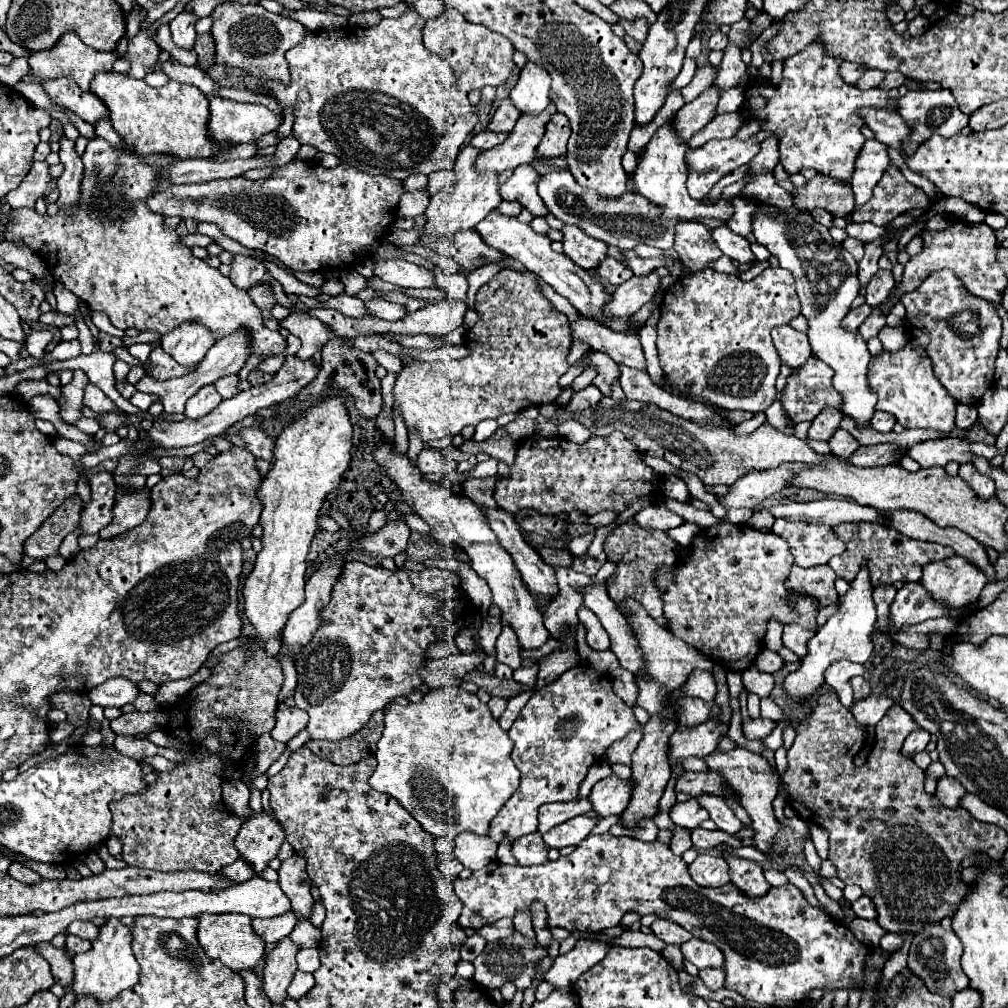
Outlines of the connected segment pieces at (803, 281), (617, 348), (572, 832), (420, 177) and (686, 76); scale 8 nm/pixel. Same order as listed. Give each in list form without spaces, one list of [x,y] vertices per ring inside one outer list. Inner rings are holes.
[[[758,210],[758,214],[754,216],[752,232],[754,232],[754,238],[762,246],[766,246],[772,252],[772,256],[778,258],[780,266],[790,270],[796,278],[796,292],[800,296],[802,314],[808,318],[808,326],[810,326],[808,338],[810,338],[812,350],[822,362],[826,362],[834,370],[832,384],[838,390],[838,394],[842,396],[842,414],[852,418],[860,428],[870,426],[870,418],[876,412],[876,394],[872,392],[872,388],[868,384],[868,364],[870,364],[872,356],[860,334],[852,334],[852,332],[846,332],[840,328],[840,320],[848,314],[852,300],[858,296],[858,282],[856,282],[858,264],[856,264],[856,260],[852,258],[852,254],[848,250],[842,248],[840,242],[834,242],[830,238],[830,232],[826,226],[814,222],[808,214],[802,214],[798,220],[786,220],[782,216],[780,218],[766,216],[764,210]]]
[[[578,314],[578,320],[570,322],[570,330],[574,340],[588,342],[592,350],[600,350],[608,354],[618,364],[646,372],[644,352],[636,334],[620,334],[608,328],[606,324],[588,318],[584,314]]]
[[[578,816],[578,818],[572,818],[568,822],[562,822],[560,826],[554,826],[552,830],[548,830],[544,834],[544,842],[550,846],[550,848],[564,848],[564,846],[576,846],[580,844],[588,834],[590,830],[596,826],[598,822],[594,818],[588,818],[588,816]]]
[[[410,174],[404,184],[406,184],[406,192],[414,192],[426,184],[426,174]]]
[[[686,58],[686,60],[684,60],[684,66],[682,66],[682,70],[680,70],[680,74],[678,74],[670,84],[668,84],[668,92],[682,90],[686,84],[690,84],[690,80],[692,80],[696,68],[698,68],[698,66],[696,66],[696,60]]]

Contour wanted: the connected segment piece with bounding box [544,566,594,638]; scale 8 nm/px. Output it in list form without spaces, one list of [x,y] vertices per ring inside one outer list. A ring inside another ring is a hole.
[[[554,566],[554,572],[558,580],[558,594],[552,600],[552,606],[544,610],[544,626],[548,628],[552,638],[558,638],[568,632],[566,628],[578,624],[576,612],[584,602],[584,596],[580,590],[582,586],[584,588],[592,586],[594,578],[562,566]]]

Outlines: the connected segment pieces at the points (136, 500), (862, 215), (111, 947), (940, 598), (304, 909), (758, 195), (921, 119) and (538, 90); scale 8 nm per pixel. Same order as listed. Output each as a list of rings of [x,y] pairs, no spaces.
[[[122,486],[116,488],[116,502],[112,508],[112,522],[104,526],[98,534],[100,538],[118,536],[138,524],[142,524],[150,510],[150,488],[142,486],[138,490],[126,490]]]
[[[894,164],[888,166],[880,182],[874,186],[872,198],[864,204],[858,206],[852,212],[854,222],[874,222],[878,226],[888,224],[894,216],[900,216],[902,212],[908,210],[909,200],[911,208],[925,207],[930,201],[924,190],[910,184],[902,170]]]
[[[108,918],[108,924],[100,928],[98,940],[92,942],[92,950],[84,954],[74,954],[72,962],[76,966],[74,984],[72,984],[72,992],[76,998],[94,996],[98,1002],[110,1002],[122,990],[128,990],[138,982],[140,966],[134,960],[130,948],[130,930],[124,924],[120,924],[120,920],[116,918]]]
[[[954,556],[950,564],[930,562],[922,572],[922,586],[938,604],[950,610],[974,604],[986,584],[984,574],[980,574],[976,566],[970,566],[960,556]]]
[[[294,854],[292,858],[284,860],[280,870],[280,888],[284,890],[284,894],[290,898],[292,902],[292,912],[298,916],[298,918],[310,918],[310,912],[312,912],[312,906],[314,906],[314,900],[310,896],[310,878],[306,874],[306,862],[304,858],[300,858],[298,854]]]
[[[766,138],[760,144],[760,152],[750,160],[748,168],[748,182],[742,188],[742,196],[754,200],[772,204],[778,208],[790,208],[794,204],[794,194],[778,186],[778,180],[774,176],[774,168],[778,164],[778,142],[776,138]]]
[[[938,88],[934,92],[932,90],[908,90],[908,94],[900,98],[900,116],[912,128],[912,142],[904,142],[906,150],[912,150],[912,146],[928,140],[932,134],[950,138],[968,124],[968,116],[960,112],[956,98],[946,88]]]
[[[526,62],[516,86],[510,92],[510,100],[520,110],[520,114],[538,116],[550,104],[548,90],[550,90],[548,72],[542,66]]]

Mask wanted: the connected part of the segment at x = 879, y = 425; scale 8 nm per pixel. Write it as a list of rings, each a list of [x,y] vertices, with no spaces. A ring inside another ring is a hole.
[[[876,412],[872,418],[872,428],[878,432],[892,432],[894,424],[896,424],[896,418],[888,412]]]

